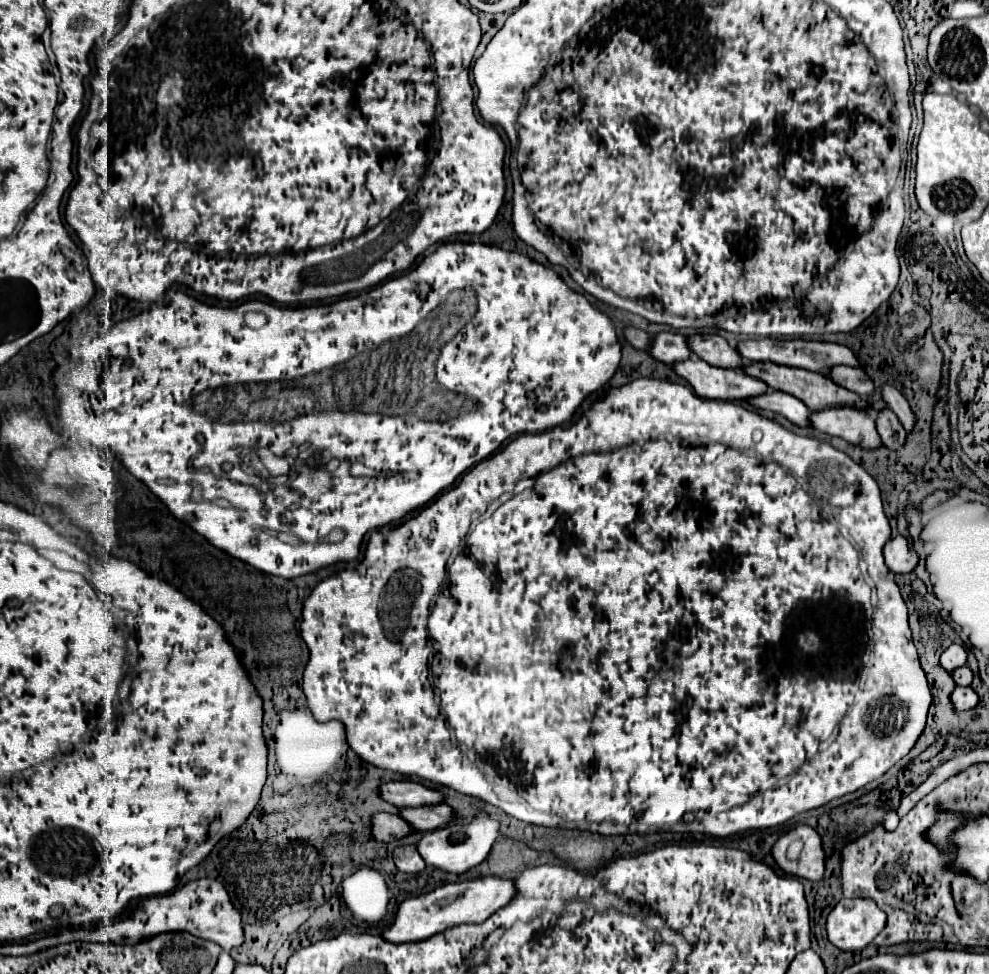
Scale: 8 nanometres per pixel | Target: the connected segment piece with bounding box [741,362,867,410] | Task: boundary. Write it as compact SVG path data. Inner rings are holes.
M751 362L751 364L745 364L741 368L745 374L757 378L757 380L763 380L765 384L769 384L769 388L773 390L781 390L781 392L787 392L791 396L797 396L809 410L819 410L819 408L829 408L829 404L855 404L859 408L865 408L867 404L853 392L847 392L845 388L839 388L835 386L833 380L829 380L825 374L821 372L807 372L803 368L791 368L791 366L779 366L779 364L773 364L773 362Z

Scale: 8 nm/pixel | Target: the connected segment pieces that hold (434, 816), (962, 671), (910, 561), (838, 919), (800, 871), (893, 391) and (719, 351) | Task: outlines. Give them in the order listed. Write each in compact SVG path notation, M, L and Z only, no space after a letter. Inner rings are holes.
M431 804L431 806L417 806L417 808L403 808L399 816L413 828L413 830L435 830L445 826L453 818L453 810L447 804Z
M961 666L961 668L955 668L951 672L951 678L955 680L955 684L959 686L969 686L971 680L973 680L973 672L969 670L969 666Z
M895 536L891 538L885 548L883 548L883 558L885 564L891 572L895 574L905 574L911 572L917 566L917 554L913 554L907 546L907 540L903 536Z
M843 898L827 918L829 942L843 952L863 950L885 928L885 920L885 912L873 900Z
M797 826L783 834L771 850L777 866L791 876L807 878L807 880L821 880L825 872L825 852L821 846L819 834L811 826ZM793 842L799 842L799 852L795 858L787 856L787 850Z
M883 384L881 386L881 394L883 394L883 402L899 416L901 424L909 432L913 428L913 424L915 424L915 418L913 418L913 412L911 412L907 400L903 398L903 394L895 386L891 386L891 384Z
M693 334L687 338L689 348L697 358L719 368L739 368L743 364L739 352L717 334Z

